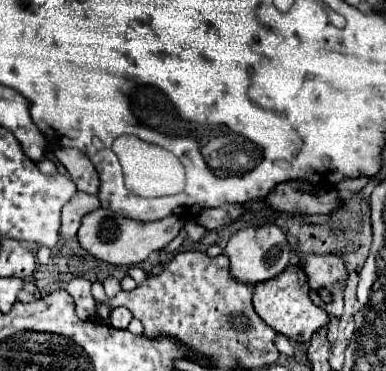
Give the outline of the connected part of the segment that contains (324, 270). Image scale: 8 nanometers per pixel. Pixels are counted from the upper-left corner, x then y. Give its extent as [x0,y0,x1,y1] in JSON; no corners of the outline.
[299,255,347,291]

